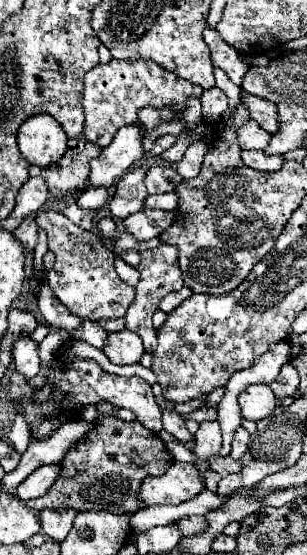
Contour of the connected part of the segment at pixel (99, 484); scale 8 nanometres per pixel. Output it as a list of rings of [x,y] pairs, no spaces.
[[[100,401],[96,409],[100,413],[100,421],[94,421],[94,429],[90,429],[90,433],[86,433],[86,437],[78,441],[74,449],[68,449],[66,459],[60,463],[62,469],[48,493],[26,501],[30,509],[74,509],[78,513],[110,511],[118,515],[130,515],[142,509],[142,501],[138,497],[142,481],[146,477],[164,475],[174,463],[166,445],[154,431],[142,427],[140,423],[122,421],[112,413],[114,405],[110,403]]]

